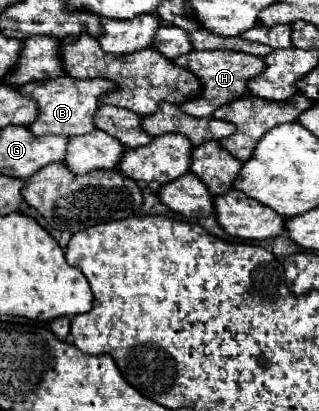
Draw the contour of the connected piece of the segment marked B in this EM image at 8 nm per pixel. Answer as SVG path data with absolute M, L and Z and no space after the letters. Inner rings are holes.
M57 77L47 81L35 81L21 87L23 95L29 95L39 103L39 117L29 125L33 135L85 135L95 129L95 111L101 107L101 97L109 91L115 91L115 83L107 79L75 79L75 77Z

